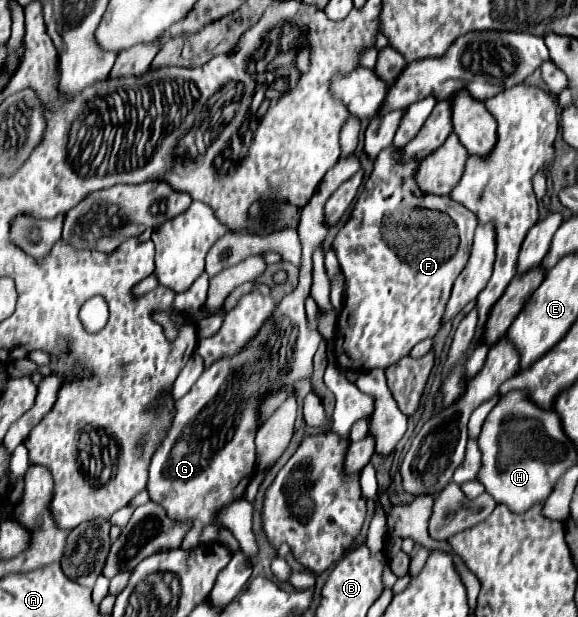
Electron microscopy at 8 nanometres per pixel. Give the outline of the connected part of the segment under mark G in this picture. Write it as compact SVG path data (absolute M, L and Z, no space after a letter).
M299 282L299 286L285 296L279 306L277 312L273 314L273 320L269 320L269 324L257 334L257 340L253 340L253 344L249 344L249 348L245 348L245 352L241 356L237 356L237 360L221 360L217 364L213 364L211 368L207 368L199 380L193 384L193 388L179 400L173 400L173 420L169 430L165 432L163 440L159 442L151 464L149 464L149 482L147 482L147 490L153 502L161 504L167 512L167 516L175 522L189 522L189 530L181 542L183 550L195 548L201 542L201 532L205 526L213 524L219 528L217 540L229 548L231 552L235 552L239 548L235 536L231 530L227 530L221 522L219 522L219 512L225 510L231 502L245 498L247 492L247 484L251 482L253 474L255 474L255 432L253 428L257 428L257 420L253 420L253 408L257 408L257 404L253 404L253 400L257 400L257 396L269 390L275 390L277 384L295 384L299 378L307 378L313 372L313 354L317 352L319 344L325 340L317 328L309 326L307 314L305 314L305 296L309 294L309 282Z

